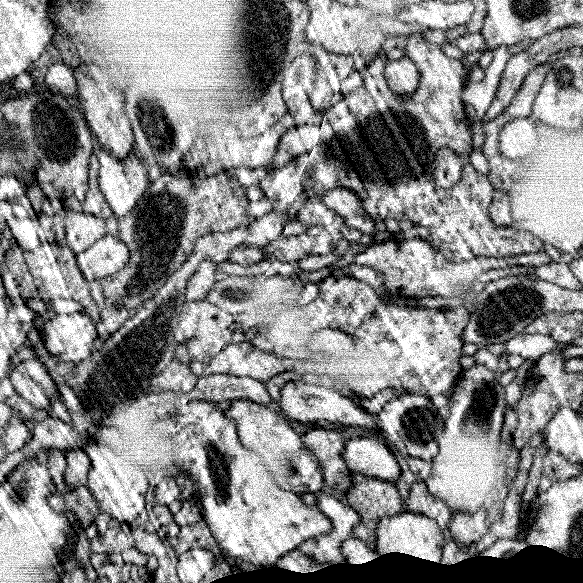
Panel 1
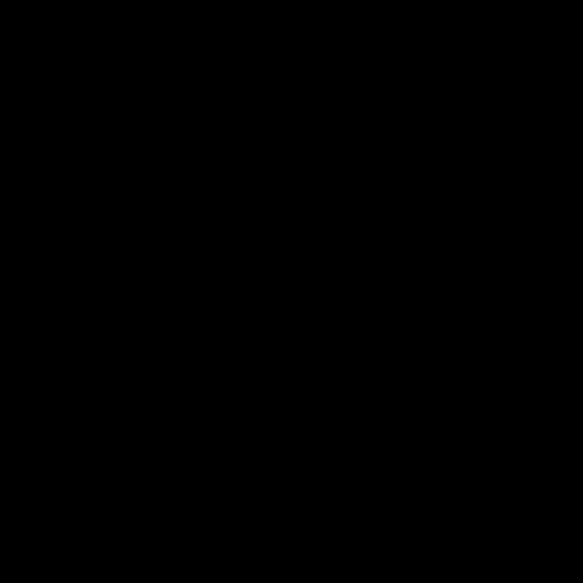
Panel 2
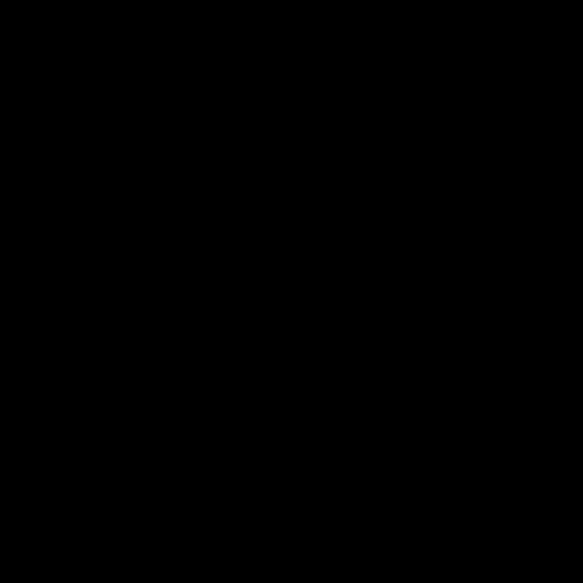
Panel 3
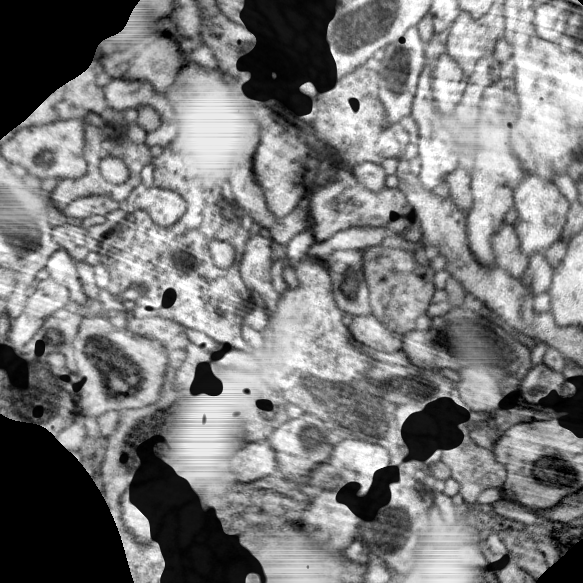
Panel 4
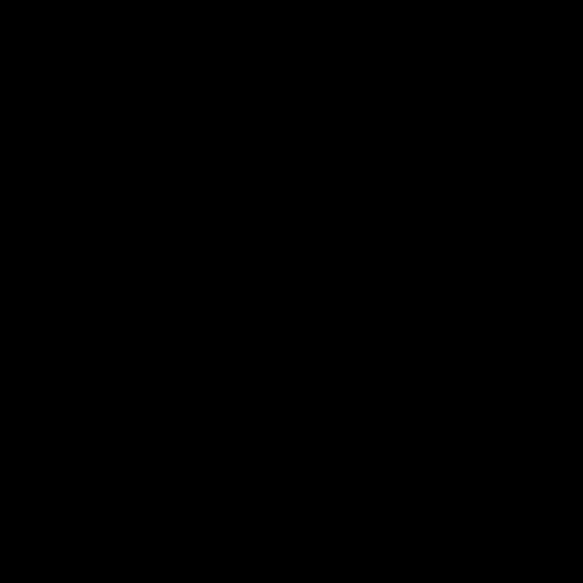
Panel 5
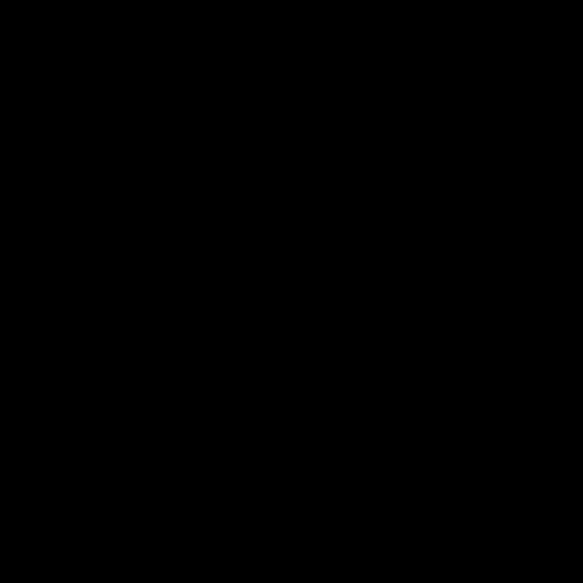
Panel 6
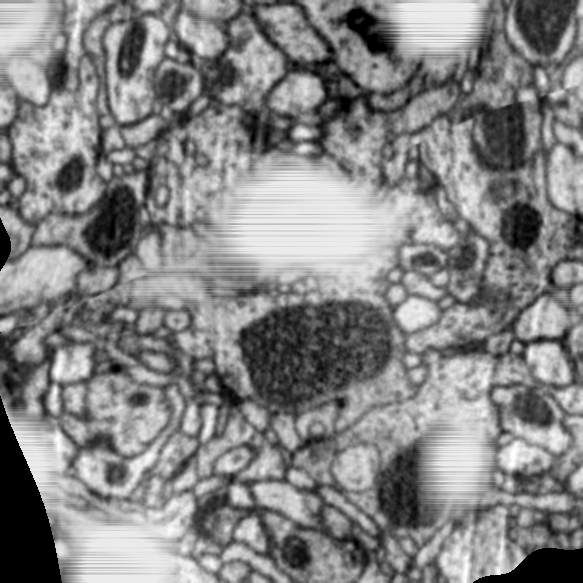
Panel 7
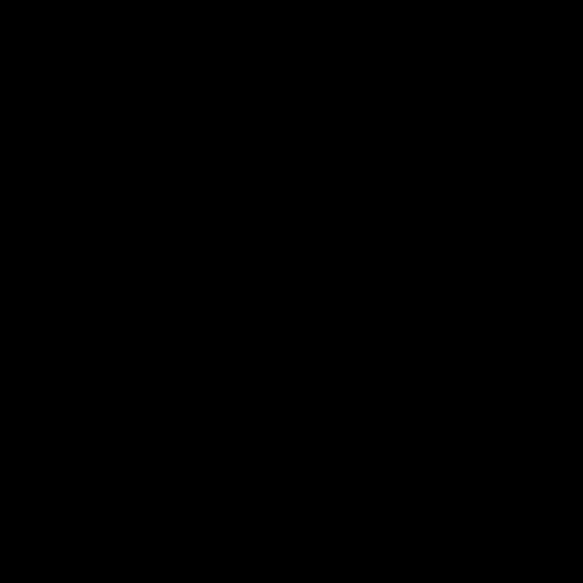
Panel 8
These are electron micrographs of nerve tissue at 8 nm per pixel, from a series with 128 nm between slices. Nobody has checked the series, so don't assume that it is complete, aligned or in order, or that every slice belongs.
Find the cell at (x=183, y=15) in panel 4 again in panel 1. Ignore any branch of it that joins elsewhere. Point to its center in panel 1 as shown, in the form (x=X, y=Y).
(x=556, y=272)

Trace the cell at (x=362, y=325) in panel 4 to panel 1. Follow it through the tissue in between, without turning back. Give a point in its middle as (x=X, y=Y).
(x=198, y=286)

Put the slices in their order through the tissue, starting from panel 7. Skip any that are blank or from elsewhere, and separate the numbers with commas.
7, 1, 4

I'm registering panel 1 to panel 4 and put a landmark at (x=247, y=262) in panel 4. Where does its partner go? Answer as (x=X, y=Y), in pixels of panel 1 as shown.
(x=356, y=200)

